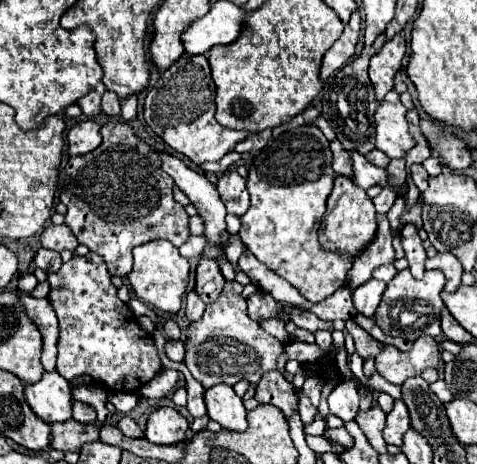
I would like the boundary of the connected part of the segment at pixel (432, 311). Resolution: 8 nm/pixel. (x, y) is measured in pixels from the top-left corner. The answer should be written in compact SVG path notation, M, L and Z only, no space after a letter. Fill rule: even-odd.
M400 270L392 282L388 282L386 290L384 290L384 296L382 296L382 302L374 314L374 322L386 332L390 334L390 344L403 352L409 351L413 345L413 342L406 340L416 340L424 334L428 336L436 336L440 338L442 336L442 328L440 328L440 310L444 308L442 304L442 298L440 298L440 292L444 288L444 274L440 270L426 270L424 278L422 280L416 280L412 278L410 270ZM402 310L410 310L410 312L416 312L418 314L418 320L412 324L412 326L400 326L400 320L398 320L398 314ZM398 328L398 330L396 330ZM391 336L402 337L391 337Z

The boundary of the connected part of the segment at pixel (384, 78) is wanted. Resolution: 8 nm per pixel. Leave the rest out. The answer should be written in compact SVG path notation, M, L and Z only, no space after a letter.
M396 34L392 40L388 40L380 52L376 52L370 60L370 80L376 90L376 98L384 100L386 92L392 90L394 86L394 74L402 66L402 58L406 54L406 42L402 34Z

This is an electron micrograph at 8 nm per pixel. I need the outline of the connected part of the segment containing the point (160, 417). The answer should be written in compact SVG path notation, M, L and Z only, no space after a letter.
M162 406L148 416L144 436L152 444L162 444L162 446L180 444L186 438L186 430L188 430L188 420L176 408Z

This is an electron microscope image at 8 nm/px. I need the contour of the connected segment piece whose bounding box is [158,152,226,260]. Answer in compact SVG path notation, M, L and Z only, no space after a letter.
M158 152L158 156L162 160L162 170L174 178L176 186L190 198L190 202L198 208L198 214L204 218L206 222L204 236L210 242L210 248L204 252L204 256L216 260L218 246L222 246L218 234L226 228L224 202L220 200L216 188L204 176L190 170L180 158L170 156L166 152Z

